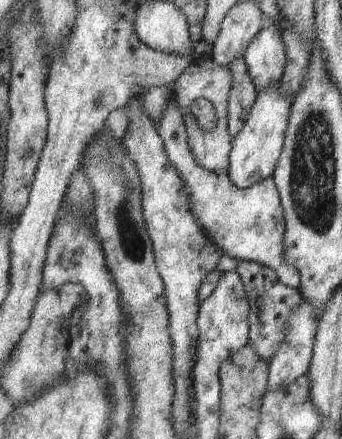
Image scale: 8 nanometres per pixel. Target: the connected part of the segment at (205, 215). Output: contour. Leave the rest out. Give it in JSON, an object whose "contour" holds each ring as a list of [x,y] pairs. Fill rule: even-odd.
{"contour":[[[176,96],[166,103],[164,117],[159,122],[158,129],[164,139],[164,147],[169,155],[173,166],[179,171],[179,176],[186,186],[191,210],[194,212],[196,221],[200,227],[208,234],[208,237],[216,243],[223,255],[229,255],[234,259],[241,257],[243,260],[257,261],[261,264],[271,267],[277,271],[277,276],[281,282],[287,286],[299,289],[301,286],[301,277],[299,269],[286,261],[286,218],[284,215],[284,206],[280,199],[280,191],[277,188],[273,177],[258,182],[248,189],[237,188],[227,174],[219,175],[215,172],[204,169],[196,160],[192,148],[188,143],[188,128],[184,121],[185,111],[180,109]]]}

